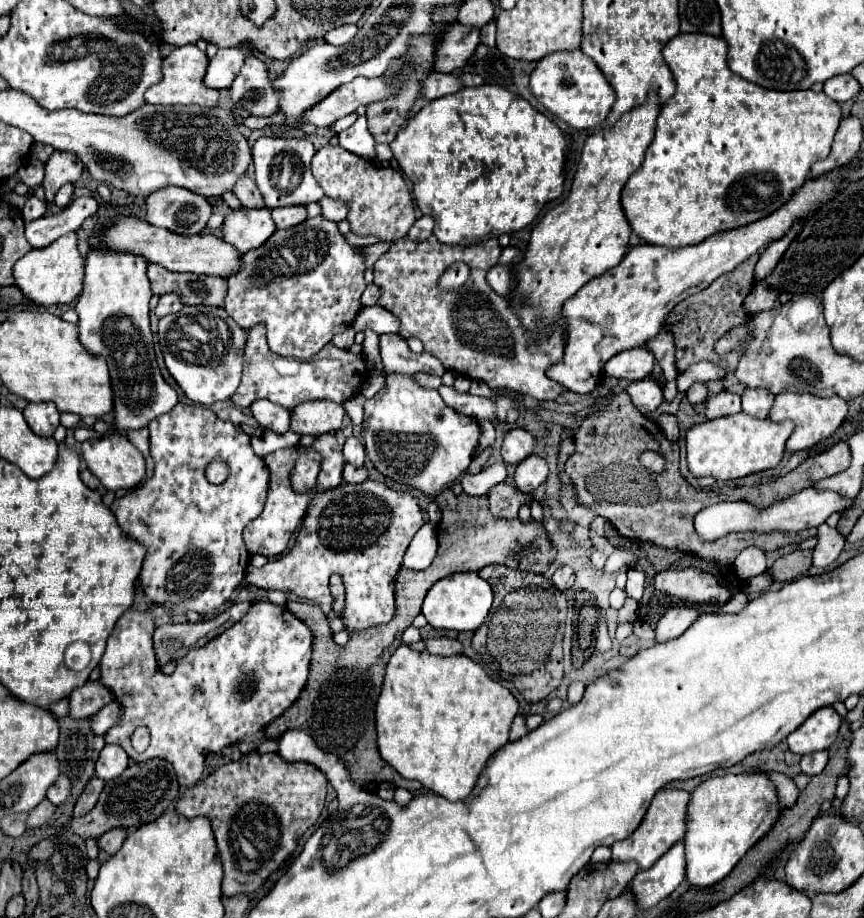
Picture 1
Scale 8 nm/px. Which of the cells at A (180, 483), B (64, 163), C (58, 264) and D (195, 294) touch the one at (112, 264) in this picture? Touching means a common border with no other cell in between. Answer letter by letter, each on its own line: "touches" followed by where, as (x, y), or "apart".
A: touches (161, 415)
B: apart
C: touches (83, 279)
D: touches (148, 279)

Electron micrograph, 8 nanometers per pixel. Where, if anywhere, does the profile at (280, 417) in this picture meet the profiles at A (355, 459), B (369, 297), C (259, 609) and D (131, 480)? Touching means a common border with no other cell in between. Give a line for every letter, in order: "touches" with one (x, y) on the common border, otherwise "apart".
A: apart
B: apart
C: apart
D: apart

